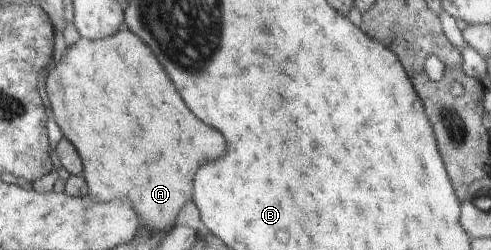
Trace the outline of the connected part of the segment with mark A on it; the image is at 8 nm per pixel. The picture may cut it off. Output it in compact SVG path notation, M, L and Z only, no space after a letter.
M124 29L120 31L118 35L114 35L114 39L104 39L104 41L88 41L88 39L82 39L80 43L76 43L74 47L67 47L67 53L57 62L56 69L49 73L46 82L46 91L51 101L51 106L55 115L55 120L61 128L64 136L78 147L78 151L82 153L84 157L84 163L86 163L86 179L90 183L90 195L100 201L100 203L106 203L106 201L116 201L120 197L130 197L134 201L134 207L138 211L138 215L144 219L146 227L150 227L152 231L158 231L158 233L166 233L174 227L174 221L176 221L176 215L178 211L184 207L184 203L188 203L192 199L192 181L194 181L194 175L198 171L198 167L202 167L204 163L208 161L214 161L214 159L222 159L224 153L226 153L226 141L222 137L220 131L204 125L202 121L198 121L192 111L184 105L184 101L180 99L176 87L174 87L174 81L172 77L168 75L168 71L164 69L164 65L160 63L160 59L156 57L156 53L144 43L144 39L140 39L132 29Z

